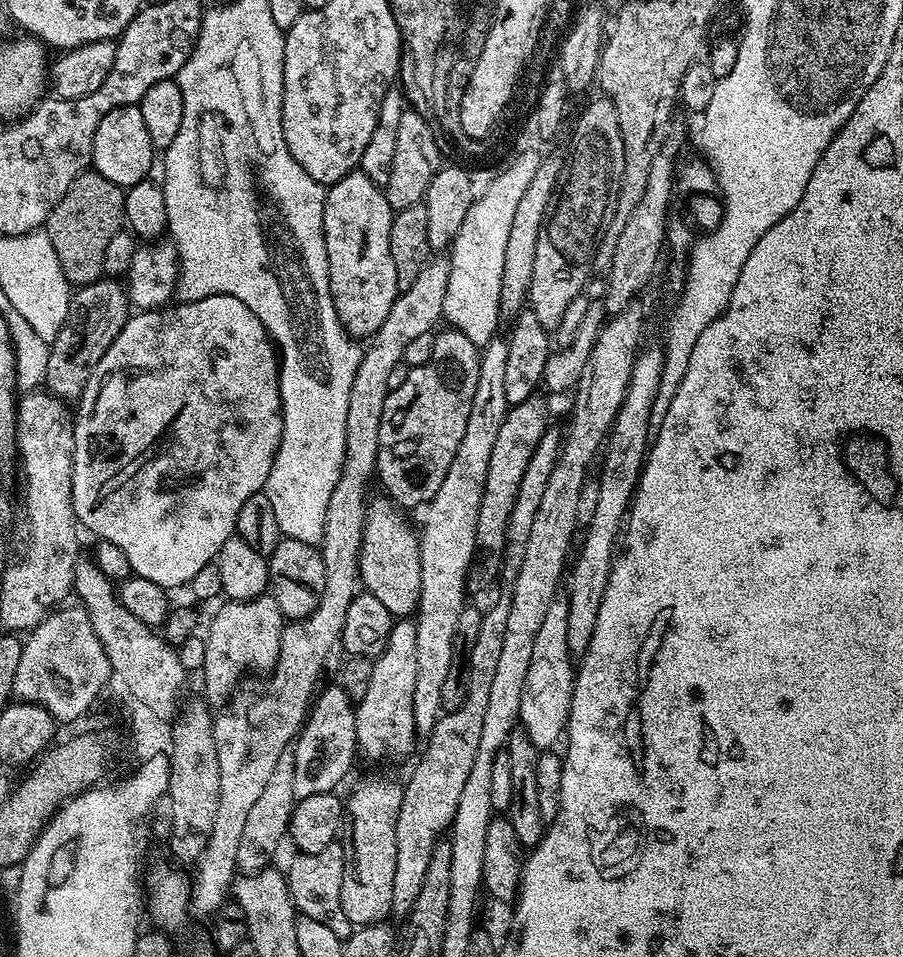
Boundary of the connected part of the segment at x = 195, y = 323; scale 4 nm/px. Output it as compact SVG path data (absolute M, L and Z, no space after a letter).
M214 294L213 296L201 295L199 299L188 300L185 304L178 305L177 308L165 306L159 310L140 310L135 314L129 315L126 326L122 326L118 338L114 338L114 342L110 342L110 350L106 350L106 354L102 354L102 362L98 362L98 370L94 370L94 374L90 374L90 382L86 382L86 390L80 395L79 401L74 408L72 501L74 502L74 514L79 527L81 529L89 528L96 535L96 538L100 540L114 542L114 546L119 546L126 553L126 558L130 558L130 566L135 575L142 578L150 578L150 582L158 582L158 586L169 590L175 590L175 588L183 589L188 585L194 578L194 574L198 574L198 570L202 570L202 566L215 561L224 543L234 535L236 523L238 522L238 510L242 510L242 502L246 502L246 498L250 498L256 492L262 492L264 483L270 478L270 470L274 466L274 458L280 445L280 435L284 429L284 416L280 413L280 362L278 349L272 337L269 336L266 326L262 326L258 314L254 314L254 310L250 310L250 306L246 306L246 302L238 302L238 298L227 296L226 294Z

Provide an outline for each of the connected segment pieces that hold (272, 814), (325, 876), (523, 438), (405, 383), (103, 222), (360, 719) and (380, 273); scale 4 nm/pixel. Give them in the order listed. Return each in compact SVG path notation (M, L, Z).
M289 750L282 754L282 758L278 758L278 766L274 766L274 774L270 774L270 782L266 782L261 796L254 801L250 815L246 817L242 839L238 842L238 862L236 863L241 873L261 872L262 869L269 867L273 863L272 855L279 850L280 843L285 843L290 818L297 801L294 794L295 774L296 753Z
M337 842L326 846L322 854L293 855L292 865L286 868L288 893L297 913L306 918L314 918L314 922L322 922L342 941L348 939L354 931L354 925L346 913L342 911L342 878L346 867L346 848Z
M543 395L526 398L526 402L511 405L498 430L494 450L490 454L490 466L486 469L486 486L482 490L482 506L478 506L478 530L476 531L476 554L472 568L468 572L467 591L480 592L495 576L502 564L502 557L508 543L510 514L514 514L514 500L518 498L518 488L526 474L526 466L542 434L550 427L548 408L544 405Z
M448 326L445 329L445 332L435 333L434 350L428 361L417 368L410 368L407 377L389 391L386 406L382 406L375 475L384 483L384 488L388 491L385 493L404 510L427 506L434 494L438 494L438 486L442 486L446 470L450 470L450 462L454 462L454 454L458 454L462 434L466 434L470 402L474 402L474 389L478 386L480 352L477 344L470 342L470 338L466 338L466 334L462 334L457 328Z
M94 170L85 172L75 180L62 194L62 202L50 210L46 231L50 242L54 242L54 254L58 254L58 262L62 266L62 274L66 274L68 283L73 286L83 286L93 284L94 281L101 279L105 275L104 259L108 256L108 247L112 244L112 239L120 232L120 227L125 227L124 219L124 193L125 189L119 188L110 178L102 178Z
M400 618L393 623L386 650L372 661L374 674L370 674L370 687L366 698L356 704L356 743L359 751L372 760L384 760L387 756L408 756L418 743L414 722L414 681L418 678L418 630L415 619Z
M359 170L327 189L324 198L324 241L330 274L330 294L341 326L353 338L371 338L380 329L382 322L386 322L386 314L390 314L390 306L394 306L400 292L398 274L394 274L394 258L390 258L393 215L394 209L388 205L383 187L370 182L370 178L366 178L366 174Z

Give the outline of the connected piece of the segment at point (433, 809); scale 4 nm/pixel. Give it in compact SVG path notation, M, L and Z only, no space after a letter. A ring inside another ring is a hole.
M503 599L486 608L482 618L482 627L478 630L478 642L474 642L474 650L470 650L470 658L466 661L468 670L468 693L458 706L458 710L444 712L436 721L431 736L427 739L424 753L412 772L412 777L404 784L402 794L402 810L398 810L398 862L394 866L394 898L392 899L393 913L400 918L407 917L408 911L414 906L414 898L422 890L422 881L426 879L426 870L430 867L430 856L442 837L451 829L454 814L458 810L458 798L466 786L466 778L474 767L474 758L478 758L478 742L482 742L482 722L486 719L486 706L490 703L490 686L494 683L494 670L498 667L498 658L502 655L502 642L506 635L506 618L510 618L510 606Z

